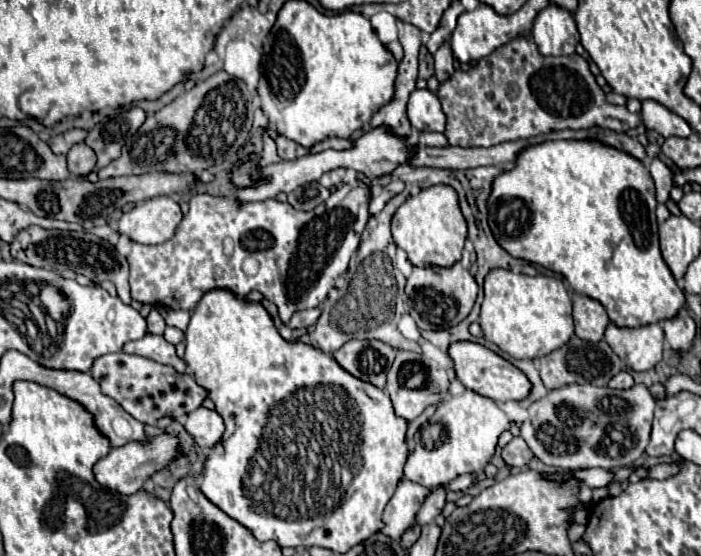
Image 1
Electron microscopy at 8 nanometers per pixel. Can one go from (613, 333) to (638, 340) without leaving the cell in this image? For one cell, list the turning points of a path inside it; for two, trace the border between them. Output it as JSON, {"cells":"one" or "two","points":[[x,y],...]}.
{"cells":"one","points":[[625,336]]}

